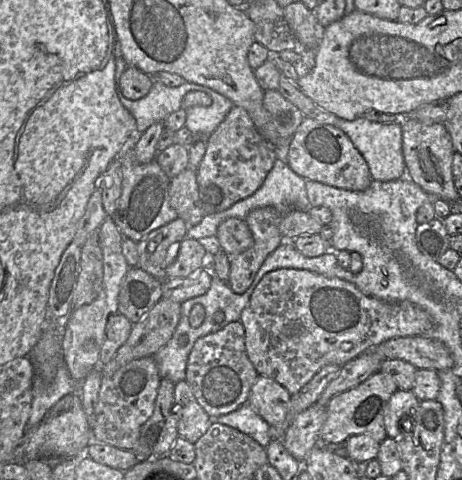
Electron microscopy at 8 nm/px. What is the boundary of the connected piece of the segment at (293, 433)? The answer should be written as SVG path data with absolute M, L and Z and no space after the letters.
M317 403L311 405L299 413L291 422L283 436L283 445L285 449L296 460L307 460L311 450L320 442L320 430L326 420L326 406Z

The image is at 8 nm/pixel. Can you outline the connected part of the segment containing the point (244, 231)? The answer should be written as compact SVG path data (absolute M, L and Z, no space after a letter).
M238 218L224 220L217 229L216 238L228 255L228 259L229 256L249 249L254 243L252 233L245 220Z

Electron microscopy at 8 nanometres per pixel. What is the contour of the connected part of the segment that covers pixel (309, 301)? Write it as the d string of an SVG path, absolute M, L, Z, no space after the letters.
M280 268L265 274L243 309L240 321L245 329L246 352L257 373L275 380L291 395L326 365L343 366L387 340L429 336L433 328L431 317L411 302L386 302L364 294L345 280L293 268Z

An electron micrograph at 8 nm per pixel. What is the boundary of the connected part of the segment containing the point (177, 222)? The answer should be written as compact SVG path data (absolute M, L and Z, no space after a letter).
M179 217L150 232L137 242L137 267L159 281L166 280L165 269L174 260L180 242L187 237L187 224Z

